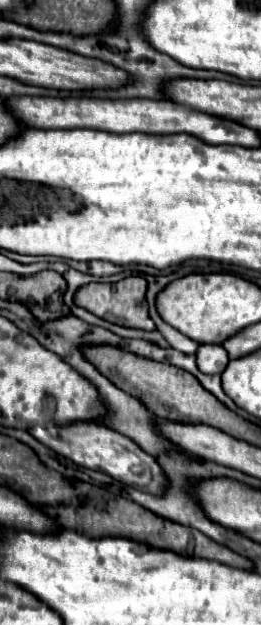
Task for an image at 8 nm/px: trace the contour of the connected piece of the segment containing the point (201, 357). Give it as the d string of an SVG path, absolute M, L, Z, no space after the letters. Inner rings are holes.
M199 345L197 349L197 367L201 373L207 375L215 375L215 373L223 373L225 367L229 363L227 351L221 345Z

